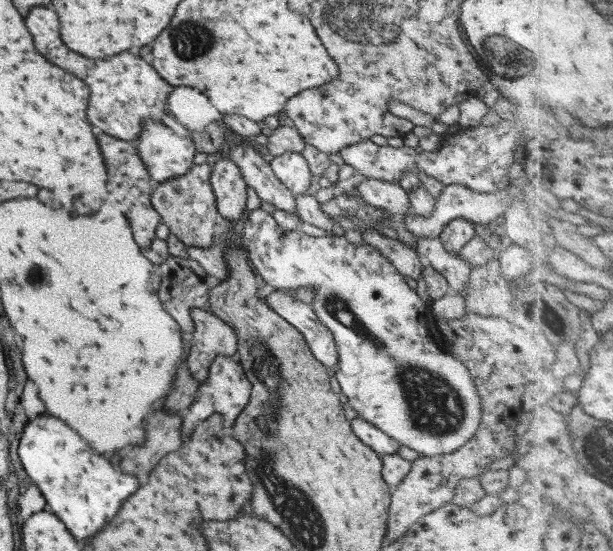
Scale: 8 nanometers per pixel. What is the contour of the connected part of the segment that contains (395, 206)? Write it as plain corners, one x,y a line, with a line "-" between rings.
364,178
356,187
368,204
388,211
390,216
401,214
404,218
405,214
412,213
408,193
402,184

